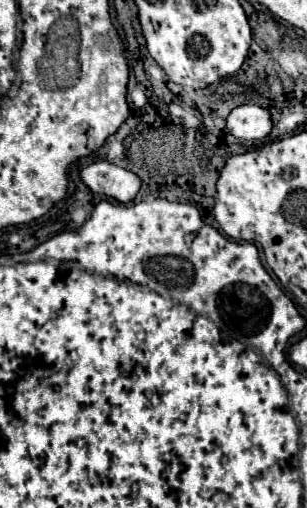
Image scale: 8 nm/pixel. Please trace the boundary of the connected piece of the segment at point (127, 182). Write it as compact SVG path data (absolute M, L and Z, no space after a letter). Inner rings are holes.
M95 161L89 167L81 169L81 179L93 193L113 197L121 203L133 201L141 189L141 179L135 173L121 169L109 161Z

